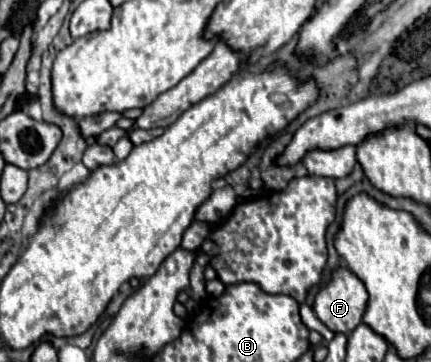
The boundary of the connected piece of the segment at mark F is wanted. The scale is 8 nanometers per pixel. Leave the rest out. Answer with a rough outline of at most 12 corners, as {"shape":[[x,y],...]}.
{"shape":[[345,270],[315,296],[317,318],[335,334],[351,334],[369,294]]}

